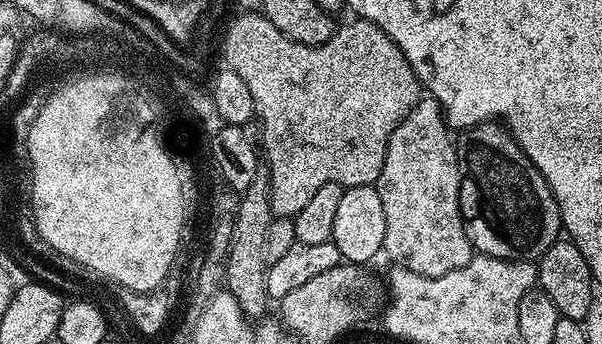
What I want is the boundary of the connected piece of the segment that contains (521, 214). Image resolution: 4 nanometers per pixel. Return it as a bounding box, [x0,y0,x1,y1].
[459,121,563,259]

